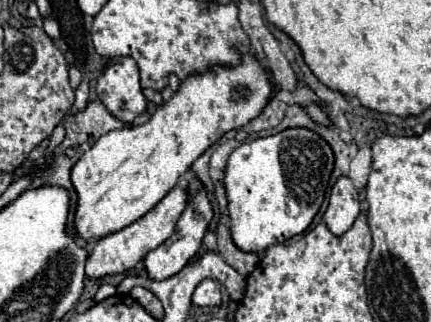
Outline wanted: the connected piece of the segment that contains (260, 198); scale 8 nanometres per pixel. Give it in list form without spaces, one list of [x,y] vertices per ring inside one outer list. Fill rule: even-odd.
[[[288,128],[236,148],[224,178],[234,244],[244,252],[262,254],[268,246],[302,234],[322,206],[332,162],[332,148],[306,128]]]

